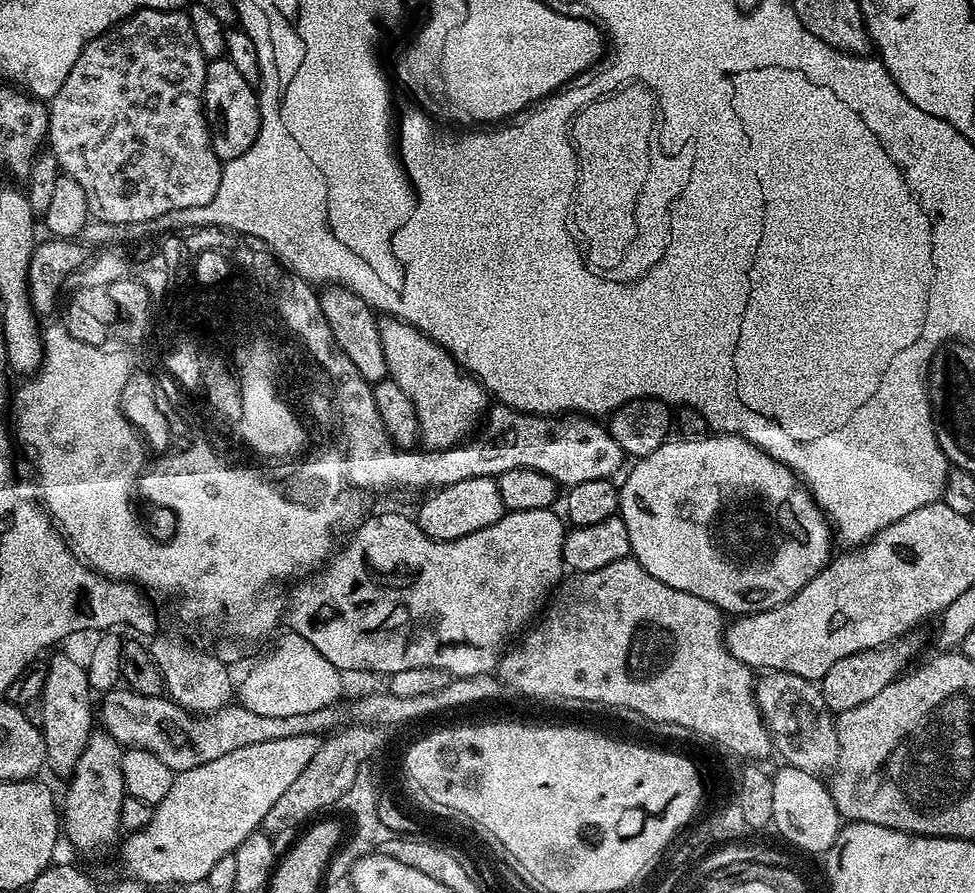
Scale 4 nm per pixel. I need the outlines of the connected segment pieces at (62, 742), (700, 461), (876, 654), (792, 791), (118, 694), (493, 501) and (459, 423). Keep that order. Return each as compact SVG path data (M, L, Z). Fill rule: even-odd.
M60 652L46 664L46 686L40 695L42 702L42 731L46 746L46 760L58 771L71 774L76 763L82 758L82 750L86 750L86 742L94 730L94 698L93 688L88 681L88 670L72 656Z
M707 434L701 440L676 440L669 438L664 441L654 454L641 456L635 461L632 469L627 469L628 477L624 484L619 485L620 490L620 515L626 522L626 530L630 533L630 546L632 556L641 566L658 582L666 582L666 586L674 586L674 590L686 590L686 594L698 594L698 598L706 598L714 606L718 606L725 614L747 614L750 612L765 612L771 608L776 608L782 602L792 600L814 574L818 574L827 566L830 553L833 551L834 532L830 527L830 521L820 507L816 504L816 499L807 487L798 485L798 477L788 465L777 460L776 457L768 455L759 448L757 444L750 443L741 436L725 436L723 434Z
M901 638L890 644L883 644L880 648L862 650L858 654L850 654L850 658L834 662L834 666L830 666L830 670L826 670L824 677L818 681L820 693L829 712L839 714L854 710L854 706L862 706L862 702L870 702L874 694L886 690L886 686L890 686L890 682L909 667L908 659L916 652L910 641L911 639Z
M780 766L777 772L772 776L772 785L774 786L774 810L772 824L777 828L790 843L796 848L801 848L804 852L820 852L826 854L830 846L834 846L834 838L838 838L842 827L842 817L838 806L834 806L834 798L829 785L824 784L819 775L815 772L798 770L791 766Z
M117 686L112 691L103 693L98 704L98 724L108 732L125 749L141 748L166 762L175 774L194 770L194 766L202 766L206 762L214 762L214 758L222 758L222 754L230 754L230 750L242 750L242 746L254 746L258 742L275 742L278 738L298 738L298 734L320 736L339 729L345 723L344 712L340 706L310 710L310 714L290 714L287 718L270 718L267 714L254 714L254 710L246 710L239 703L232 702L215 712L193 714L184 709L167 695L147 696L133 692L127 686Z
M491 476L462 478L462 482L437 488L429 496L432 497L422 501L420 509L414 512L414 519L418 527L432 540L466 538L466 534L474 534L486 526L494 526L494 522L501 520L506 511L502 494L498 494L498 486Z
M384 318L379 321L379 325L388 375L395 384L402 386L402 390L406 390L410 402L414 402L420 423L419 443L425 449L439 450L455 448L469 439L477 431L489 407L488 389L471 372L461 368L438 341L431 340L413 324L395 318Z

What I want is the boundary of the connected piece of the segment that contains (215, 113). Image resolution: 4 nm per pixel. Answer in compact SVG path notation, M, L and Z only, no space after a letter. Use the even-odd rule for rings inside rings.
M226 58L209 60L204 83L204 116L212 130L214 154L221 162L242 158L260 133L260 97L257 89Z

